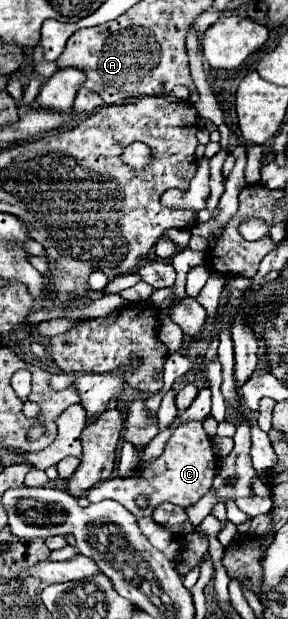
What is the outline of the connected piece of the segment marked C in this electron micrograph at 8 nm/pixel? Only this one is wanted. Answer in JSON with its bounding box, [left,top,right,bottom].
[87,422,217,519]

